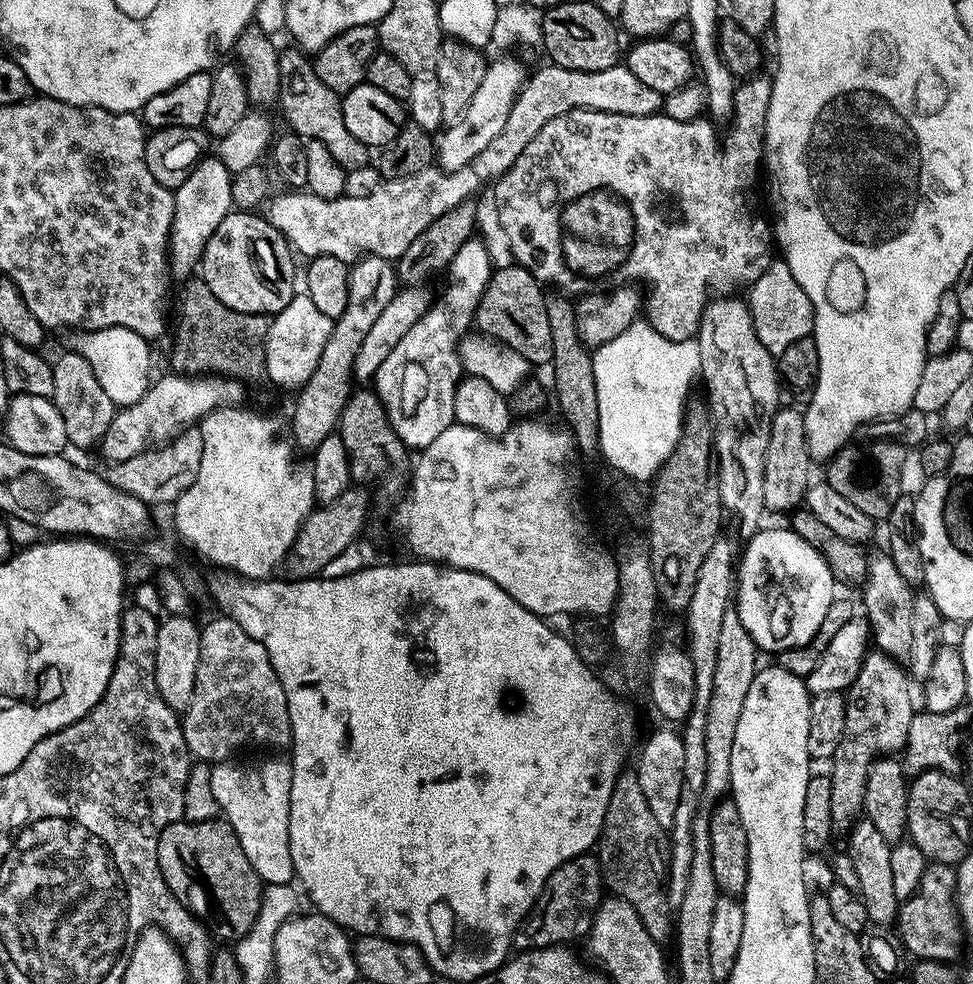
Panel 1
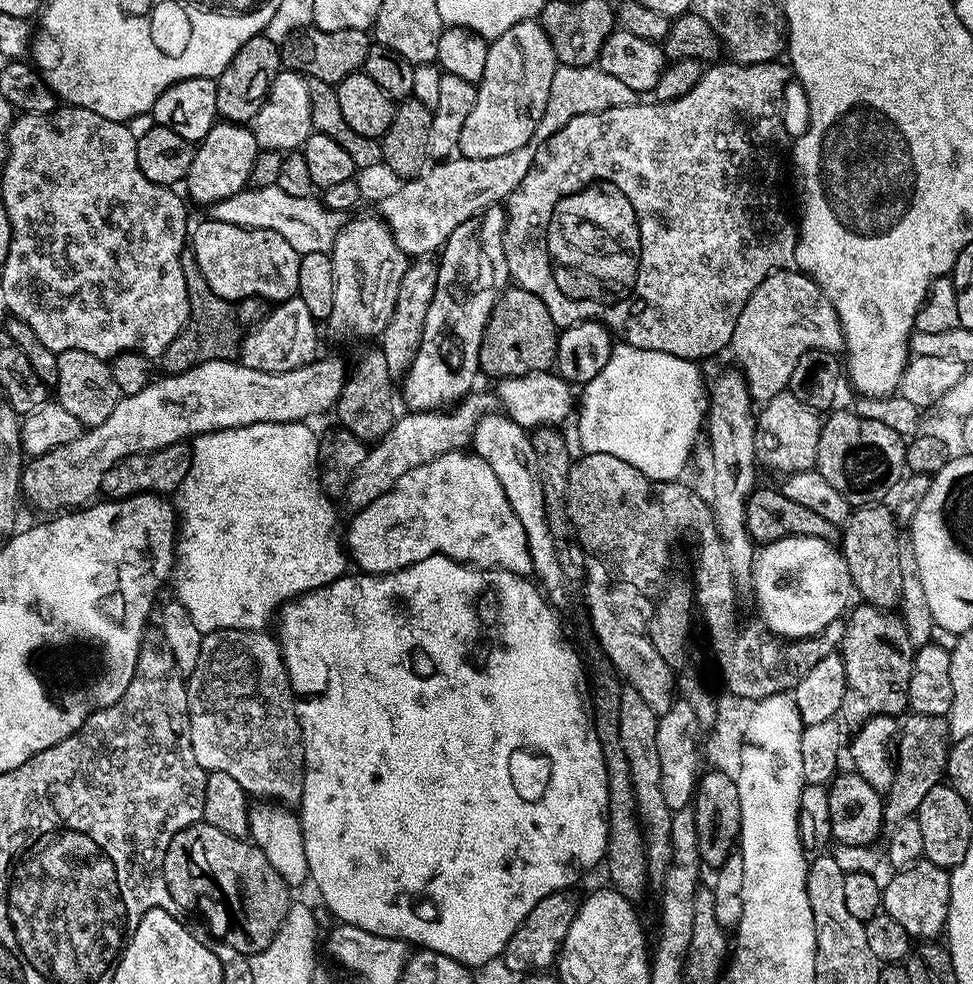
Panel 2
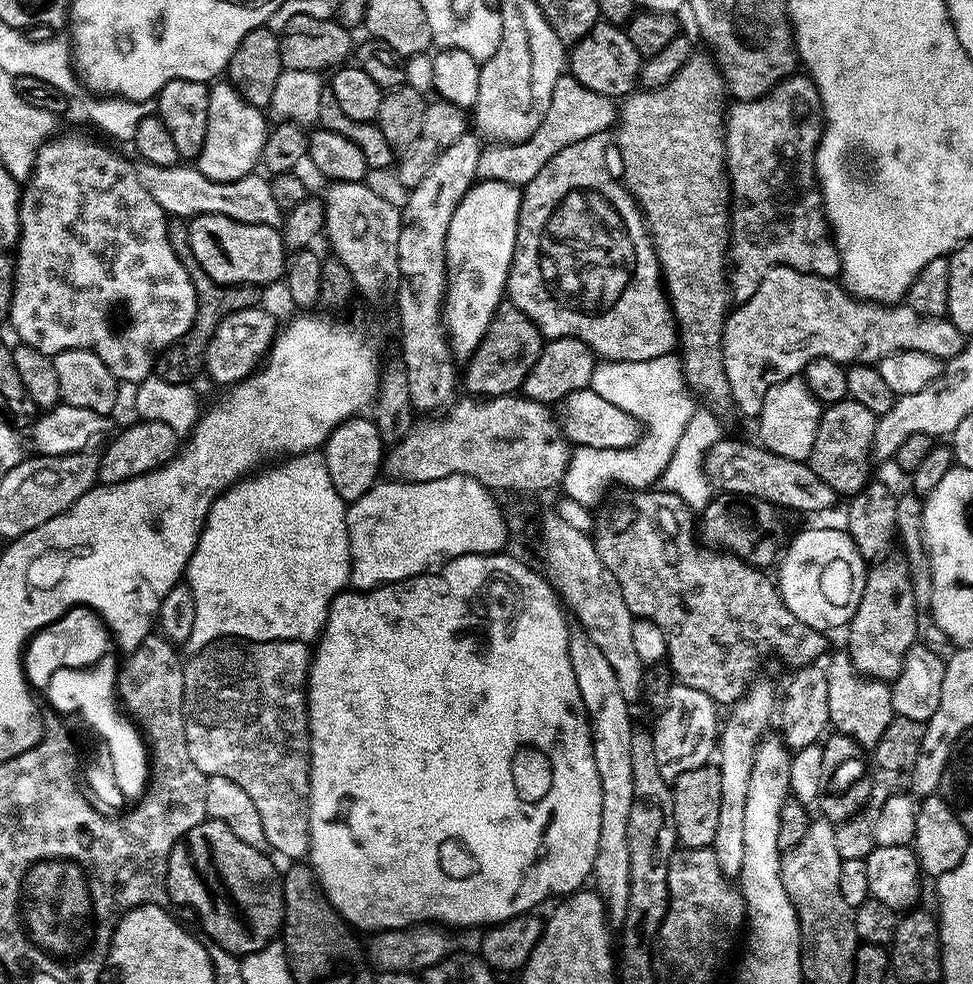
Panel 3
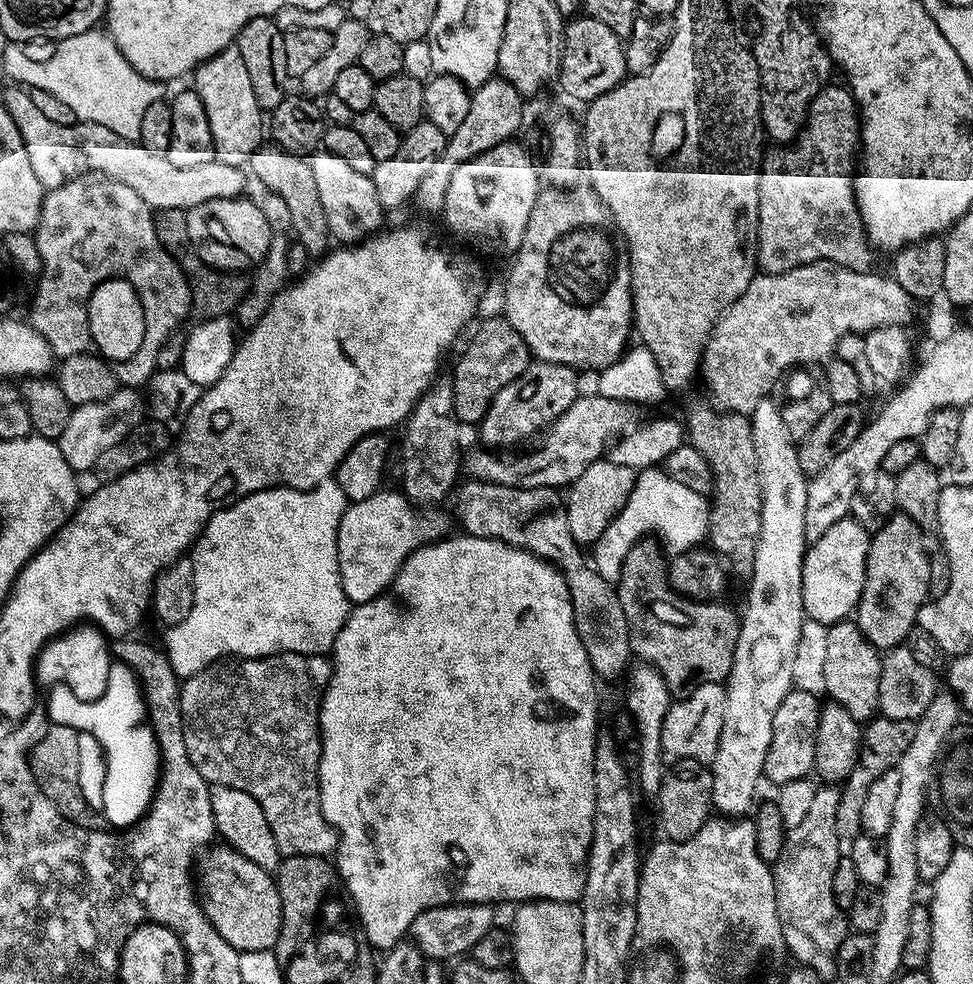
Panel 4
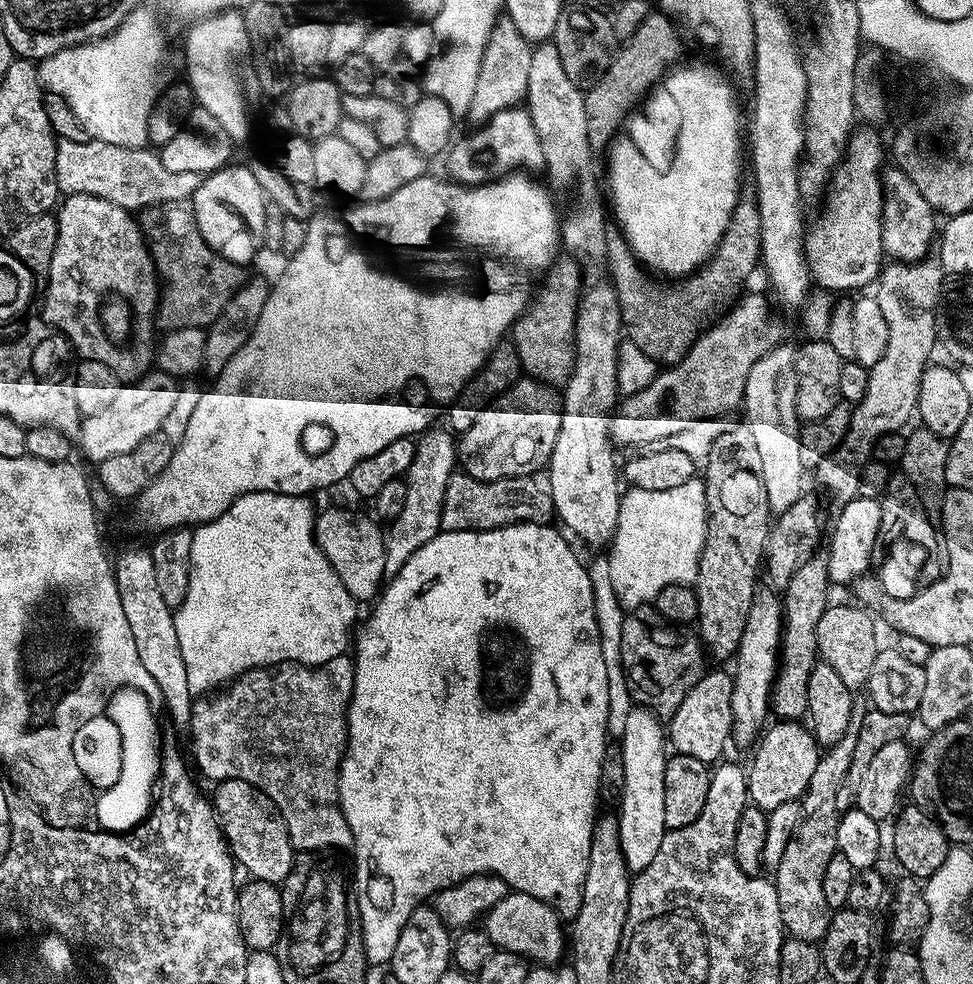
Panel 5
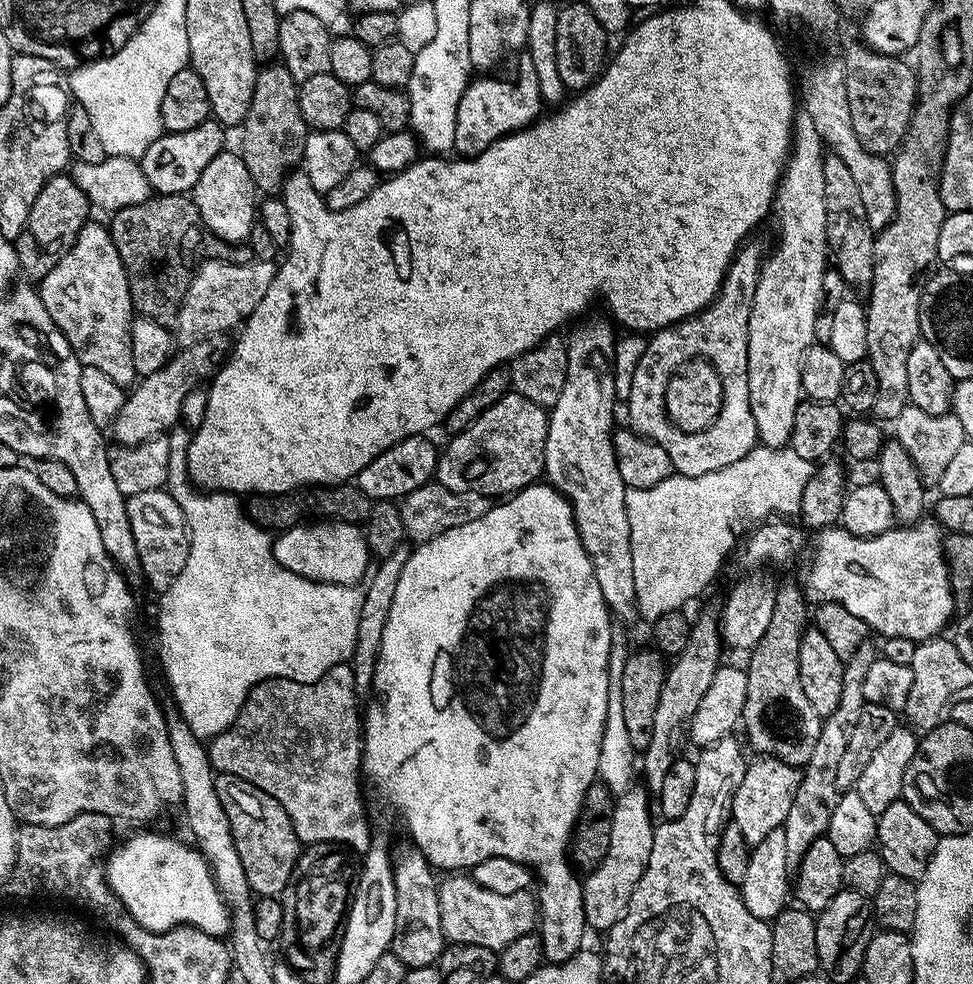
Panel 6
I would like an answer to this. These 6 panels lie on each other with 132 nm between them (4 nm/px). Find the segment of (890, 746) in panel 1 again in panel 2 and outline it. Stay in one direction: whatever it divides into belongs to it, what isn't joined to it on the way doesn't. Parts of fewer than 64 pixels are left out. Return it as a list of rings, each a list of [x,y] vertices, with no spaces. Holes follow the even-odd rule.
[[[867,602],[858,604],[853,612],[851,609],[847,613],[844,642],[838,649],[839,655],[844,657],[844,669],[846,670],[846,694],[842,694],[839,715],[845,716],[852,726],[859,726],[872,716],[896,716],[908,708],[910,674],[914,659],[914,644],[910,639],[903,615],[887,608],[876,608]]]

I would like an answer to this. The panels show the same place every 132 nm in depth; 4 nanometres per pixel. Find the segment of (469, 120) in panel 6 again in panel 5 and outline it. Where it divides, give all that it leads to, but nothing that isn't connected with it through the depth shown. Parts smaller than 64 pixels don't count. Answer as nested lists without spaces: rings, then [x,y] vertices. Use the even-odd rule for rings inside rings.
[[[517,106],[514,108],[507,108],[498,114],[494,114],[485,124],[473,127],[473,132],[469,136],[464,136],[460,141],[453,143],[447,149],[446,157],[448,161],[445,162],[444,168],[447,179],[454,184],[488,184],[491,180],[499,180],[500,177],[515,173],[517,170],[532,170],[528,168],[537,168],[537,170],[544,167],[544,155],[542,148],[538,142],[538,136],[534,130],[532,119],[528,113],[527,107]]]

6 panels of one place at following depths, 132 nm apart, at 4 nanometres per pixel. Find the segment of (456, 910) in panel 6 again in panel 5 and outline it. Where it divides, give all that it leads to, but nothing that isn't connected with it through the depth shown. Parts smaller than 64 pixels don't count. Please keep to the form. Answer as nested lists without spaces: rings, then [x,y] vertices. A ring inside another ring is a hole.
[[[509,891],[508,896],[483,917],[482,930],[497,949],[513,952],[540,966],[559,965],[560,955],[566,952],[566,928],[561,917],[546,902],[530,894]]]

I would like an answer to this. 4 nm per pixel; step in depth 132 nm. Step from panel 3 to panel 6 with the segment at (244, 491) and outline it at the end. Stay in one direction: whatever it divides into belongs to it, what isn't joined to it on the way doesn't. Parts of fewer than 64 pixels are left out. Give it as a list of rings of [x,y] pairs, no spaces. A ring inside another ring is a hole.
[[[180,468],[180,476],[168,476],[166,490],[178,502],[182,510],[184,520],[188,524],[188,557],[186,566],[182,566],[182,574],[174,578],[170,587],[163,589],[160,600],[160,613],[156,616],[156,632],[160,635],[160,664],[164,667],[164,676],[168,679],[168,684],[172,687],[174,706],[180,711],[184,721],[194,730],[194,734],[202,741],[211,741],[222,730],[229,728],[238,718],[250,690],[263,680],[275,680],[276,678],[286,678],[294,682],[314,682],[339,664],[349,663],[354,654],[354,646],[358,638],[358,613],[362,610],[362,598],[364,597],[363,587],[350,584],[320,584],[316,580],[307,580],[305,576],[294,574],[286,570],[276,560],[276,555],[272,553],[274,543],[269,529],[261,528],[255,524],[248,515],[243,503],[239,504],[237,497],[231,492],[205,492],[197,490],[189,475],[188,468]]]

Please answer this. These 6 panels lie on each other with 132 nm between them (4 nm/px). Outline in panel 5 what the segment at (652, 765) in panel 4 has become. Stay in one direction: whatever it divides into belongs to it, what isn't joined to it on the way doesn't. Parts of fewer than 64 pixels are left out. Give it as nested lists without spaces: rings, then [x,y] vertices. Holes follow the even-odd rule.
[[[636,706],[626,716],[625,729],[618,740],[618,747],[624,765],[624,786],[619,795],[616,817],[619,822],[619,845],[631,873],[641,872],[654,862],[658,849],[662,846],[662,838],[668,829],[665,826],[665,762],[668,757],[666,730],[661,721],[647,709]]]

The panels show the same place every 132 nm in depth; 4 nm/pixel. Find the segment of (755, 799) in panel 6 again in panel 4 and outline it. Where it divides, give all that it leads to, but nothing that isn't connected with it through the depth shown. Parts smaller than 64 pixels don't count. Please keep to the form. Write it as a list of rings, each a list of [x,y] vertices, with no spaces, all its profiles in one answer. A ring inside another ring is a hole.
[[[800,686],[793,687],[792,691],[786,694],[786,698],[782,698],[782,706],[778,706],[774,714],[770,750],[764,763],[764,776],[772,779],[773,785],[803,780],[813,771],[816,762],[816,731],[821,707],[821,701],[816,701],[815,694],[807,692]]]

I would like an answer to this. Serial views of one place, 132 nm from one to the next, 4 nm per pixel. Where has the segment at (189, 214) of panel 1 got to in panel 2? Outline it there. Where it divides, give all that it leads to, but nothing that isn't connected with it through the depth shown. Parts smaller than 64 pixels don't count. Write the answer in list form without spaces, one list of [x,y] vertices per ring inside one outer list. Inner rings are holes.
[[[213,126],[210,134],[206,134],[206,138],[199,141],[197,148],[200,149],[191,153],[188,162],[186,185],[188,184],[189,194],[198,203],[211,206],[244,191],[252,180],[252,167],[258,151],[251,127]]]

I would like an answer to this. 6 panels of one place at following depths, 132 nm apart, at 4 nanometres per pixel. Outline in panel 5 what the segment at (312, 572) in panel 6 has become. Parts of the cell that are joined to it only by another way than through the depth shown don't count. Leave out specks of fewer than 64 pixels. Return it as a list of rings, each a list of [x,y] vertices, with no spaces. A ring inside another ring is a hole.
[[[328,508],[314,520],[316,547],[332,563],[336,577],[358,602],[371,601],[381,591],[384,575],[384,532],[371,518],[359,520],[340,508]]]

